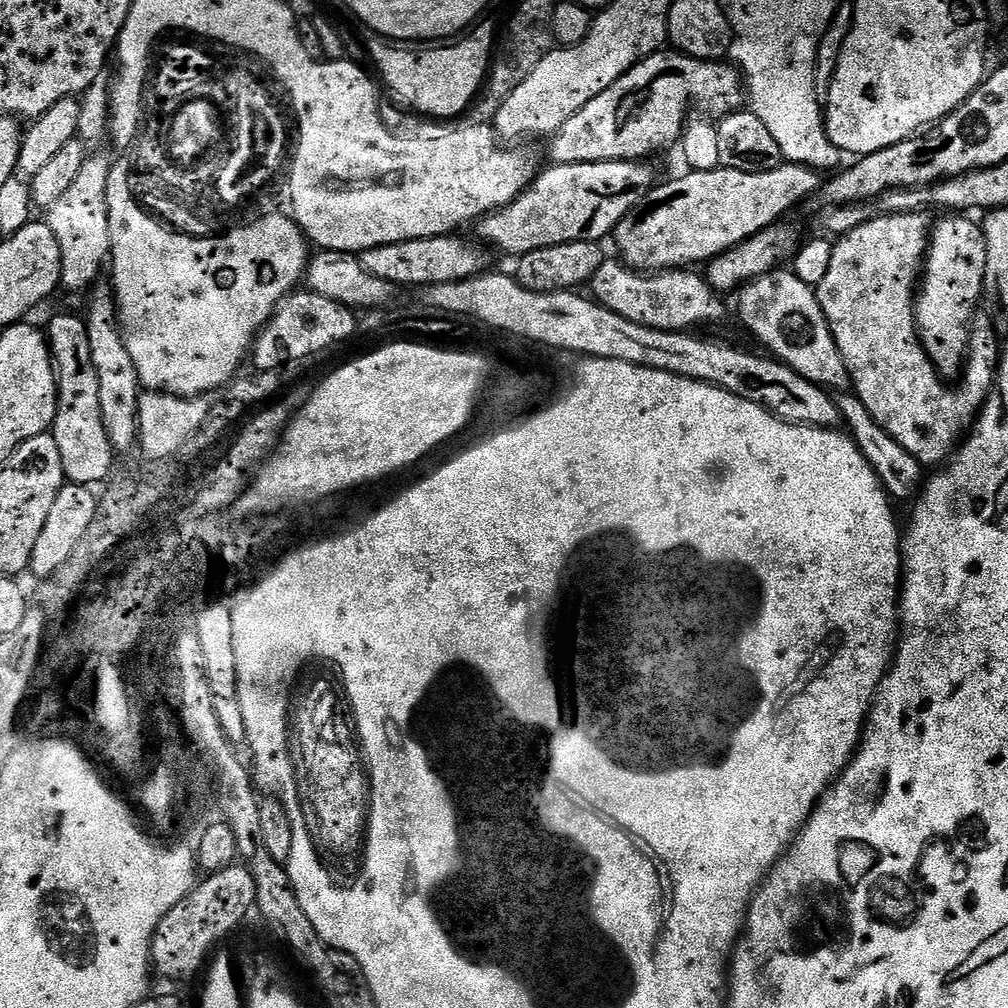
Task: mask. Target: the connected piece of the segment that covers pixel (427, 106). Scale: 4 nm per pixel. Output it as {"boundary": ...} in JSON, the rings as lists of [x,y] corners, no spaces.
{"boundary":[[[479,24],[469,27],[459,38],[446,38],[431,43],[434,44],[432,46],[423,40],[401,44],[379,32],[369,31],[368,56],[376,63],[381,78],[398,99],[405,100],[416,112],[448,120],[459,112],[467,113],[471,109],[481,95],[490,72],[498,32]]]}

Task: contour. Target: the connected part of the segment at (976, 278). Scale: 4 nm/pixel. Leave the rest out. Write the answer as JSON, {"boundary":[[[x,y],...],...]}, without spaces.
{"boundary":[[[948,214],[945,220],[935,221],[934,227],[930,232],[930,239],[928,241],[928,254],[924,261],[924,271],[922,273],[922,279],[918,285],[918,295],[916,298],[916,330],[920,334],[920,342],[923,344],[926,354],[934,362],[934,366],[940,375],[945,378],[951,378],[951,376],[959,377],[964,371],[964,362],[968,354],[968,339],[972,333],[972,322],[978,315],[978,309],[976,307],[980,304],[980,299],[984,296],[984,284],[988,280],[988,271],[986,270],[986,238],[984,237],[983,227],[979,223],[976,224],[972,220],[967,220],[967,215],[964,214]]]}

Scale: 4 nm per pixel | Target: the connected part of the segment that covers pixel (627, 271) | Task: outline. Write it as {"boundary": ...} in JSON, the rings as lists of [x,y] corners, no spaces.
{"boundary":[[[616,258],[605,259],[590,281],[591,295],[597,304],[622,314],[630,322],[667,332],[691,329],[691,324],[712,324],[724,316],[721,293],[696,270],[665,270],[655,274],[637,272]]]}

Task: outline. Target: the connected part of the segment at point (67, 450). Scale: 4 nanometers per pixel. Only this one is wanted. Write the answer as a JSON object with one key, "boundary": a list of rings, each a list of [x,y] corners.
{"boundary":[[[56,316],[46,327],[48,347],[52,349],[52,363],[56,366],[56,382],[60,389],[56,417],[50,434],[58,442],[62,454],[64,479],[69,484],[103,485],[113,475],[113,446],[103,428],[98,400],[98,374],[91,357],[87,326],[79,316]]]}

